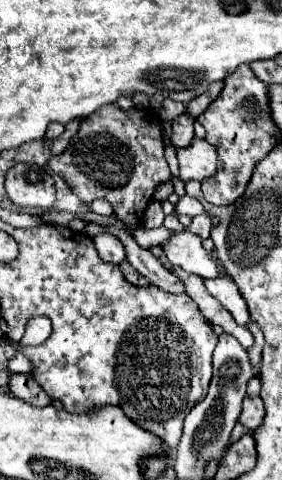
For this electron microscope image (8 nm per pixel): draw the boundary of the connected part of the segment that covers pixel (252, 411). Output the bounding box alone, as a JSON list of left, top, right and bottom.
[240,377,264,433]

